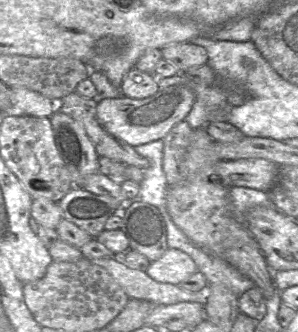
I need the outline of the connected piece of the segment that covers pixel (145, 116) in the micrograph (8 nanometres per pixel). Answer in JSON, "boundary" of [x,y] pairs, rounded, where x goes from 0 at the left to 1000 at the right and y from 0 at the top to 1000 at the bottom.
{"boundary":[[[584,256],[534,268],[517,286],[483,298],[399,289],[326,307],[326,355],[383,416],[456,443],[523,422],[544,422],[601,367],[624,358],[658,301],[651,274],[621,256]]]}

